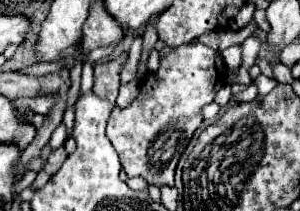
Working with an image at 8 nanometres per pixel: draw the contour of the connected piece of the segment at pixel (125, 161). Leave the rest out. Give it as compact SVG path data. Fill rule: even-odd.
M199 41L175 47L161 57L159 69L139 81L137 99L127 109L113 109L107 123L107 137L127 177L143 177L155 187L173 187L179 157L203 123L201 109L215 99L213 89L217 93L225 85L225 77L227 69L219 53L215 67L215 51Z

